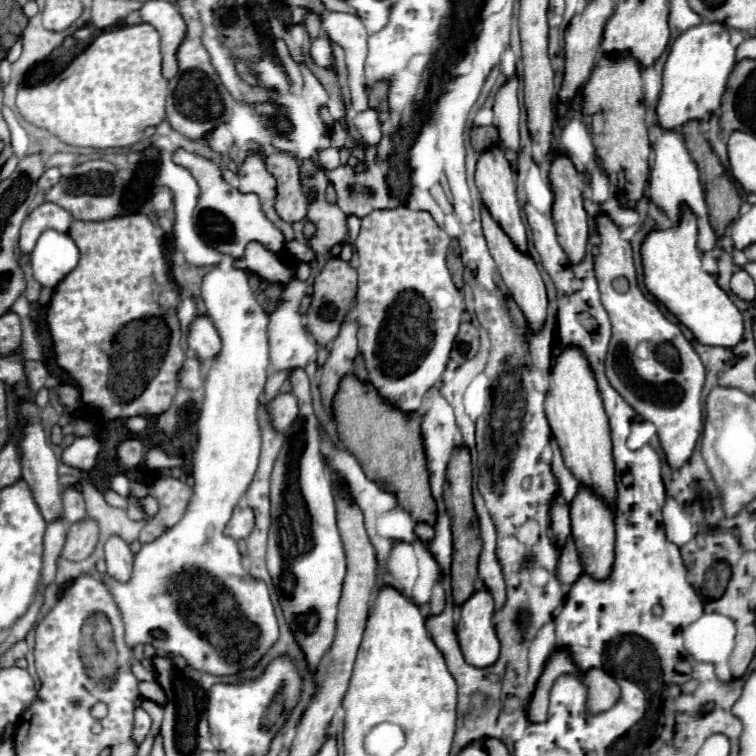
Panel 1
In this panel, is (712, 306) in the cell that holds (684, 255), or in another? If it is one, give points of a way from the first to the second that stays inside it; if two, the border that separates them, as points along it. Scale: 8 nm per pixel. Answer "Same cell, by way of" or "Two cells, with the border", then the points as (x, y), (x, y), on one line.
Same cell, by way of (702, 280)

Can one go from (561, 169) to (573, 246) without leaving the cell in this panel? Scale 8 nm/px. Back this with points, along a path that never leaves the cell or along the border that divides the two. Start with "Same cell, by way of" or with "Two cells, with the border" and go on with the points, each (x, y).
Same cell, by way of (572, 246)

